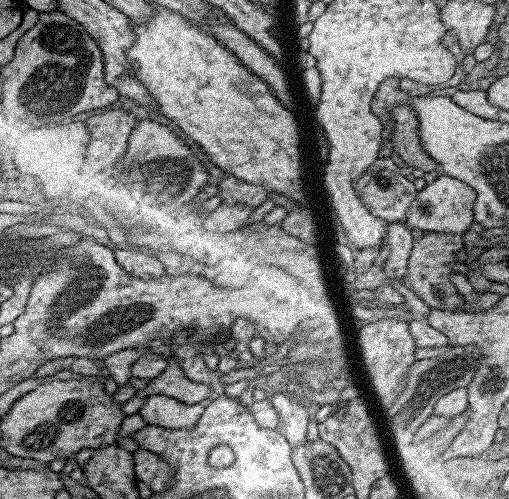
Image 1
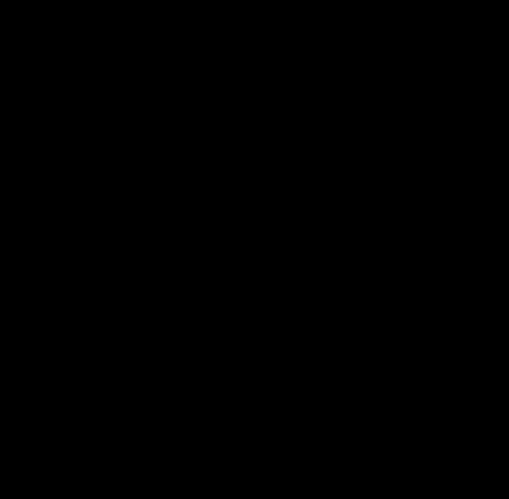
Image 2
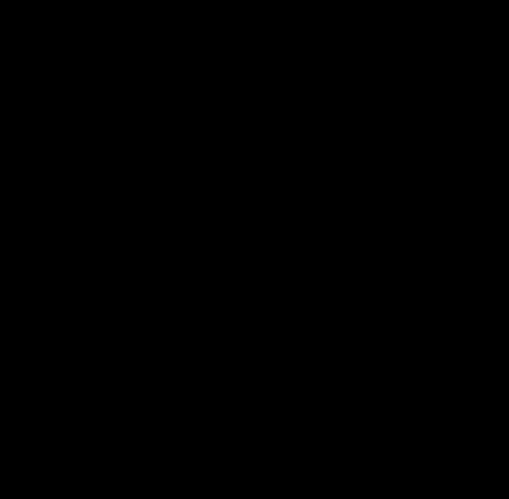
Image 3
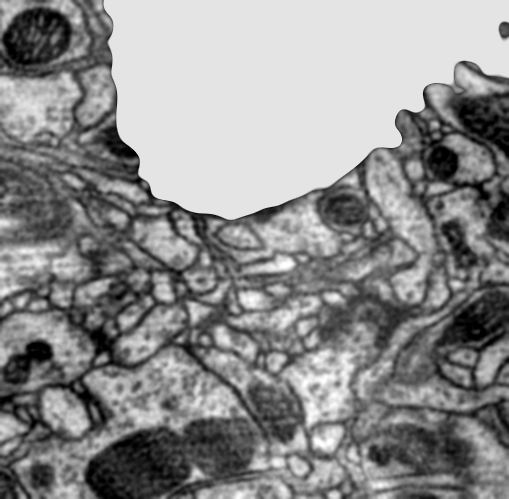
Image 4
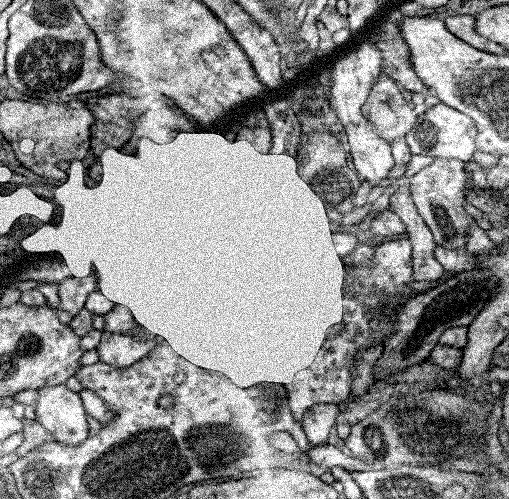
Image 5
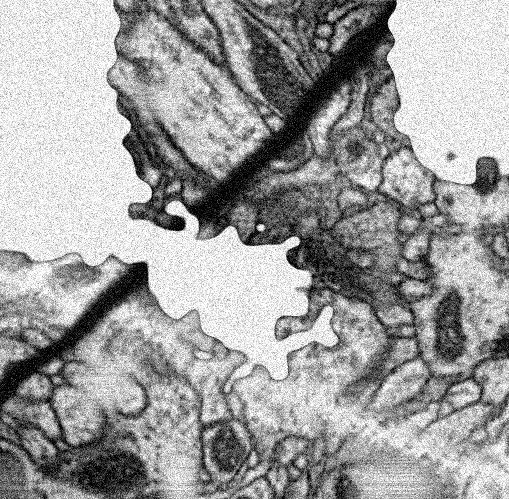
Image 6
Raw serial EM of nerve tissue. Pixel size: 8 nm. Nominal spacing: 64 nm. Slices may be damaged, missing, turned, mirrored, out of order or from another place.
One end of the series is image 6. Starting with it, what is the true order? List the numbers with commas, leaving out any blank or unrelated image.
6, 1, 5, 4

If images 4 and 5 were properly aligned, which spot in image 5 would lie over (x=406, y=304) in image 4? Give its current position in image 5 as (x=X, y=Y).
(x=393, y=279)

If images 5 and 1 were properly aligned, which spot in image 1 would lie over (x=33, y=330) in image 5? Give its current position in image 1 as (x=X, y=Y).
(x=80, y=398)

